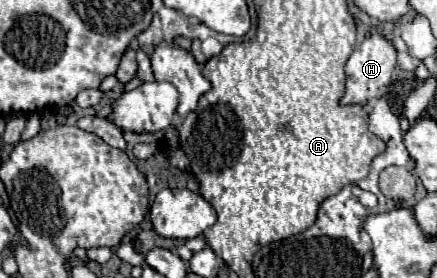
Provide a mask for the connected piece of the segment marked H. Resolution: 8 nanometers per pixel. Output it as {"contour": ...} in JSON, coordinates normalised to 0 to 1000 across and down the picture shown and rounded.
{"contour":[[[851,115],[824,173],[805,187],[805,201],[792,223],[792,331],[778,360],[778,374],[842,374],[865,353],[874,353],[888,331],[888,309],[897,295],[897,252],[906,245],[906,180],[902,165],[879,144],[865,115]]]}

